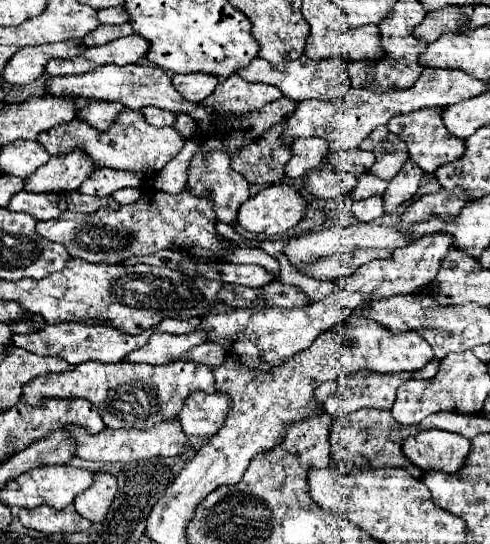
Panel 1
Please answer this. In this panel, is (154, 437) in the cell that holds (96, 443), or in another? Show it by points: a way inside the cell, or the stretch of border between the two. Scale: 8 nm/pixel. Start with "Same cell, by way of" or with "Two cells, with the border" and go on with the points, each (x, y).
Same cell, by way of (125, 439)

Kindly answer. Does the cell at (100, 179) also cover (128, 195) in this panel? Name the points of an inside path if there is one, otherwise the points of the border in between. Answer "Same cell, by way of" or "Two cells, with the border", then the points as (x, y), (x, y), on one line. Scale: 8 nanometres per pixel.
Two cells, with the border (110, 198), (110, 196), (118, 190), (130, 187), (143, 188)

